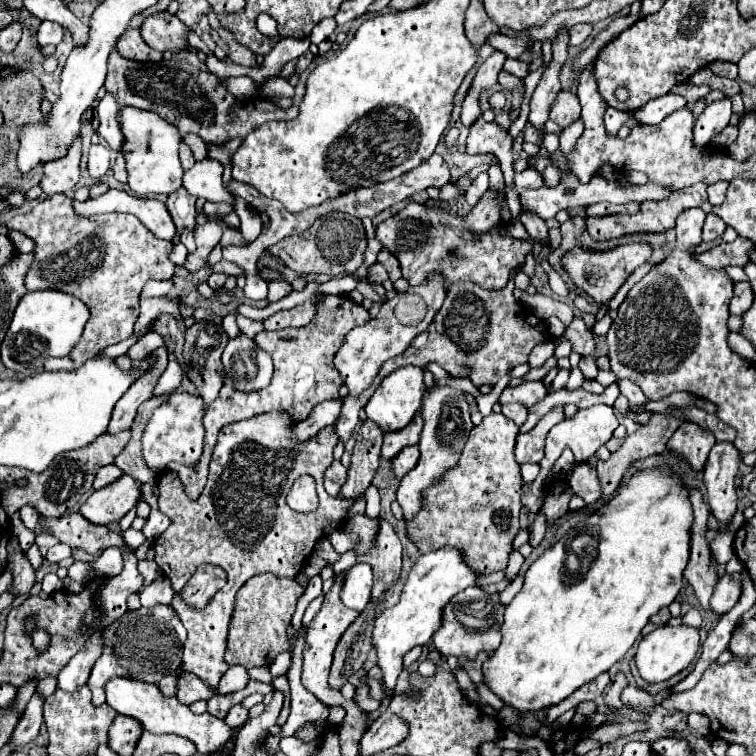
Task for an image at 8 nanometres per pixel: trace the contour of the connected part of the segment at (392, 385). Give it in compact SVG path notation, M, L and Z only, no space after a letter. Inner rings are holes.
M405 366L403 370L397 370L395 374L389 374L379 390L371 396L371 400L365 406L365 414L367 418L371 418L373 422L377 422L381 426L383 432L395 432L405 428L413 416L419 412L421 408L421 400L423 400L423 392L425 392L425 382L423 382L423 370L415 368L415 366Z

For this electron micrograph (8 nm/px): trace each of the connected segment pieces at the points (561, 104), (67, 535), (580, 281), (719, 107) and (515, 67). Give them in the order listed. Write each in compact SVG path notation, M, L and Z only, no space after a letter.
M561 90L555 98L555 106L551 108L551 120L557 122L561 128L565 128L575 120L579 120L579 114L581 114L581 104L577 96L573 92Z
M79 512L61 518L39 516L39 522L45 534L51 534L59 542L69 544L71 548L81 548L89 554L95 554L109 546L123 546L121 534L109 530L107 526L95 526L87 522Z
M643 242L641 244L625 244L625 246L619 246L619 248L609 250L609 252L589 252L589 250L583 250L577 246L575 250L571 250L563 258L563 266L581 290L585 290L597 304L605 304L615 296L615 292L625 282L625 278L637 266L647 262L649 256L651 256L651 248Z
M723 98L709 104L695 122L693 130L695 144L709 146L709 140L729 124L729 118L731 118L731 98Z
M509 58L503 68L505 68L509 74L517 76L517 78L525 78L525 76L529 74L529 64L527 64L527 62L521 62L521 60L513 60L513 58Z

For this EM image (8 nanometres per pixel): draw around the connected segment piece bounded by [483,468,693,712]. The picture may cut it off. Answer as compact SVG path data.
M657 468L657 470L643 470L643 472L635 472L633 478L619 490L619 494L605 506L601 506L593 516L589 516L585 522L581 522L585 528L591 526L591 530L595 530L597 536L597 554L595 558L587 560L579 560L579 556L575 556L575 560L571 560L571 552L569 552L569 540L573 534L567 534L565 538L561 538L557 544L553 544L551 548L547 548L527 570L525 574L525 582L521 592L505 606L505 614L503 614L503 624L501 624L501 646L483 662L483 678L485 678L485 686L497 694L507 706L511 706L517 712L535 712L541 708L549 708L559 704L561 700L565 700L569 694L573 694L577 688L581 688L583 684L591 682L593 678L597 678L601 672L607 672L615 662L619 662L627 650L635 644L637 636L641 634L643 626L649 622L649 618L653 614L657 614L663 606L669 606L675 596L681 590L681 580L683 580L683 570L687 566L687 558L689 558L689 532L691 532L691 522L693 522L693 510L691 510L691 502L687 498L687 490L683 488L683 482L671 474L671 470L667 468Z

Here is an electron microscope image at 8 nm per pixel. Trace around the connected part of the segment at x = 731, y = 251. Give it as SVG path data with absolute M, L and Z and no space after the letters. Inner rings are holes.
M737 238L735 242L731 244L725 244L721 242L719 246L699 254L699 262L705 264L705 266L711 266L711 268L725 268L725 266L745 266L747 264L747 252L755 248L753 242L747 242L745 238Z

